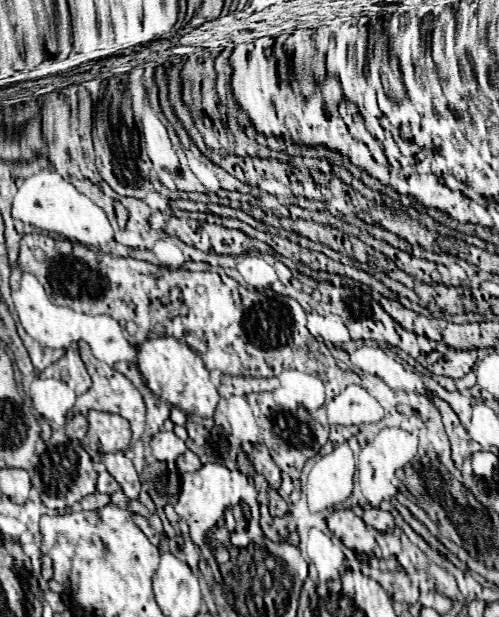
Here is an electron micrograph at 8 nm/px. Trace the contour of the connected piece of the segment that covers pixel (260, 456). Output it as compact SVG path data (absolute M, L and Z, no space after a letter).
M254 445L254 451L252 451L250 459L252 459L254 469L266 477L266 481L270 483L270 487L278 489L280 487L280 469L272 461L272 457L268 453L268 447L266 445Z

